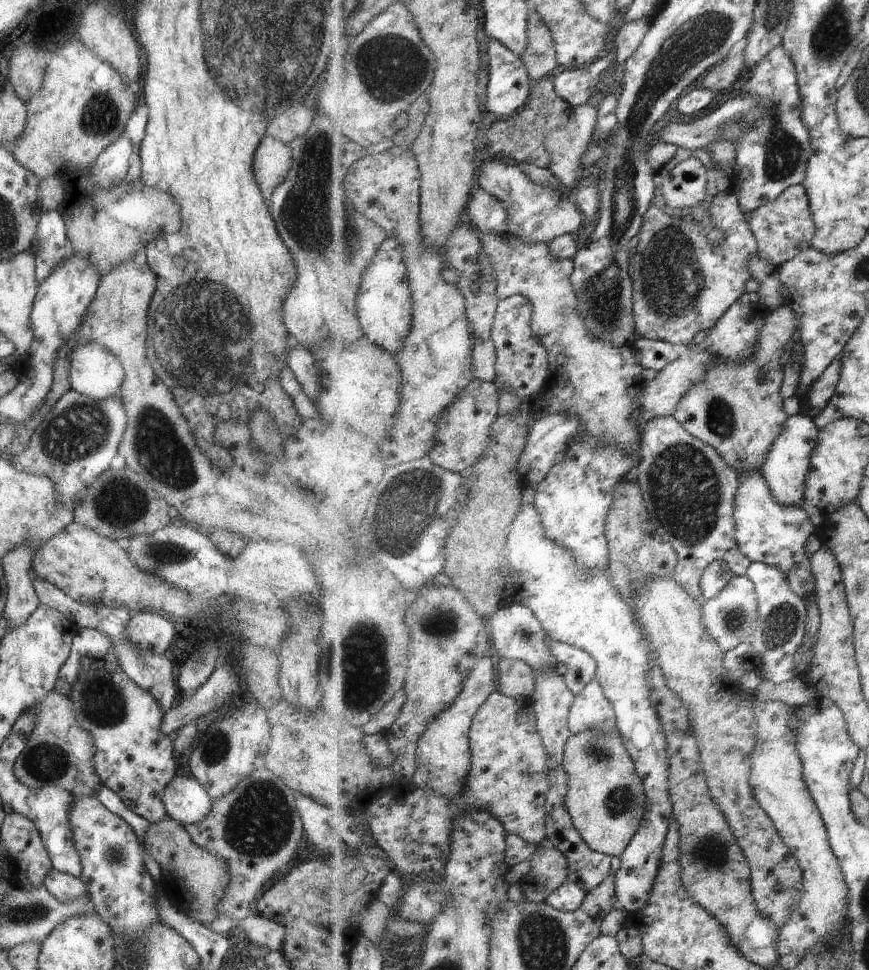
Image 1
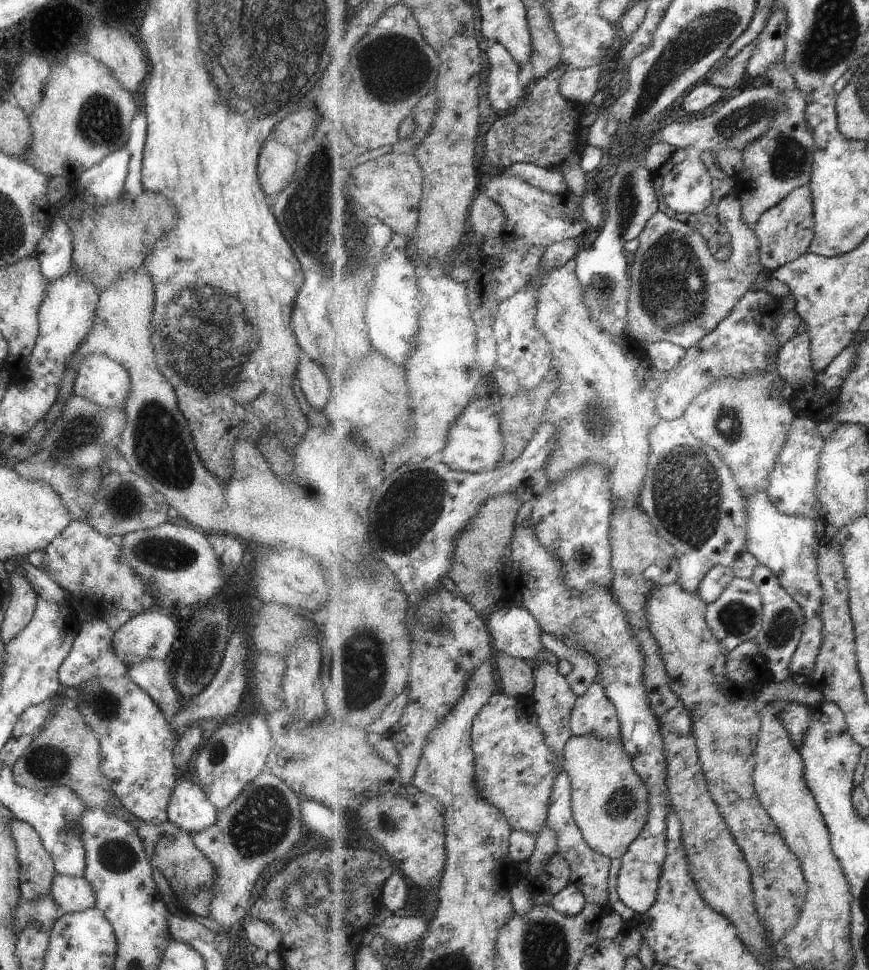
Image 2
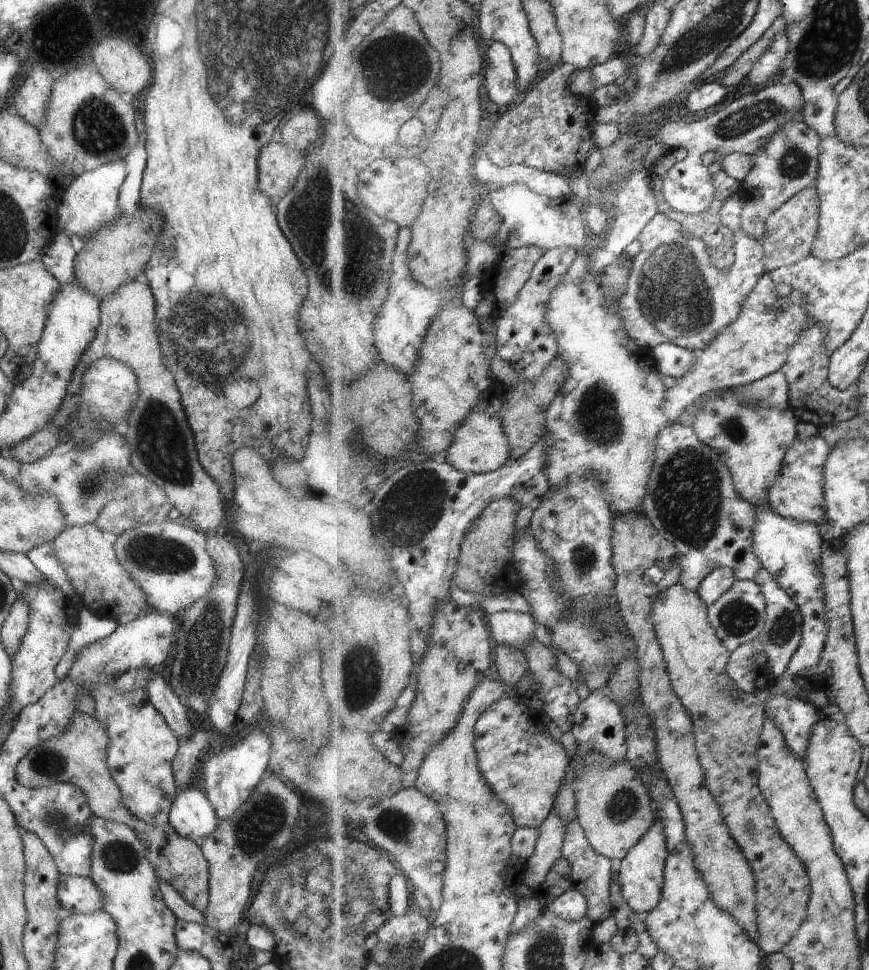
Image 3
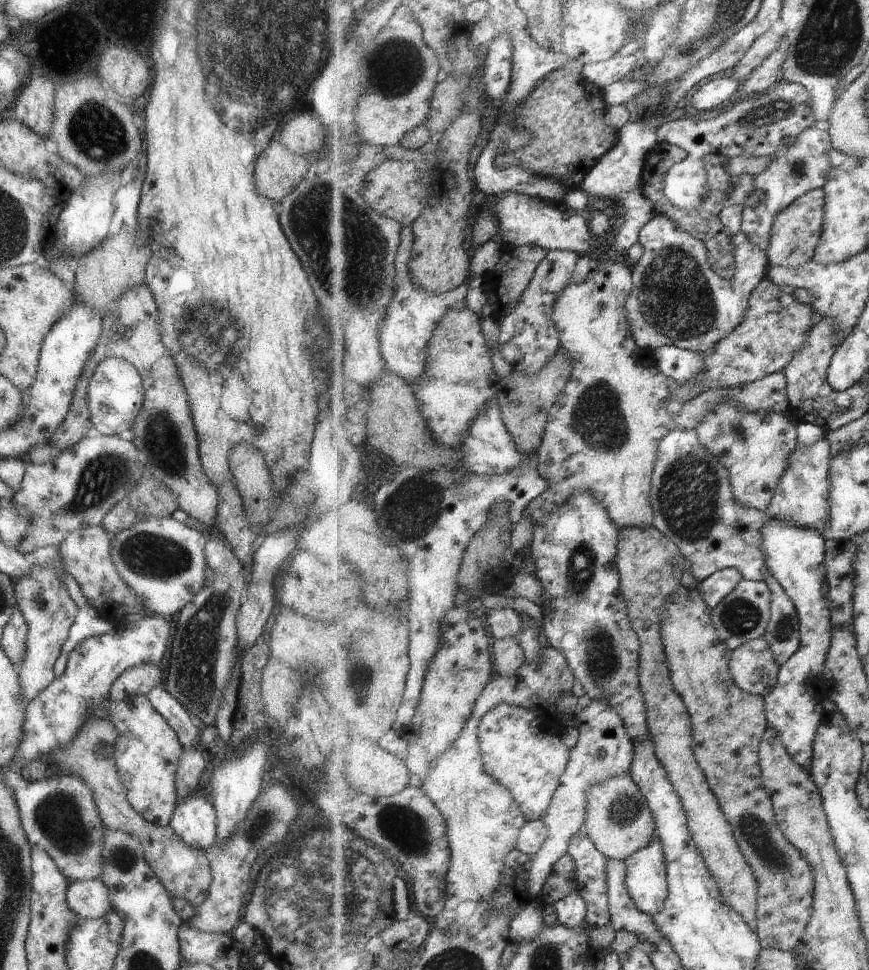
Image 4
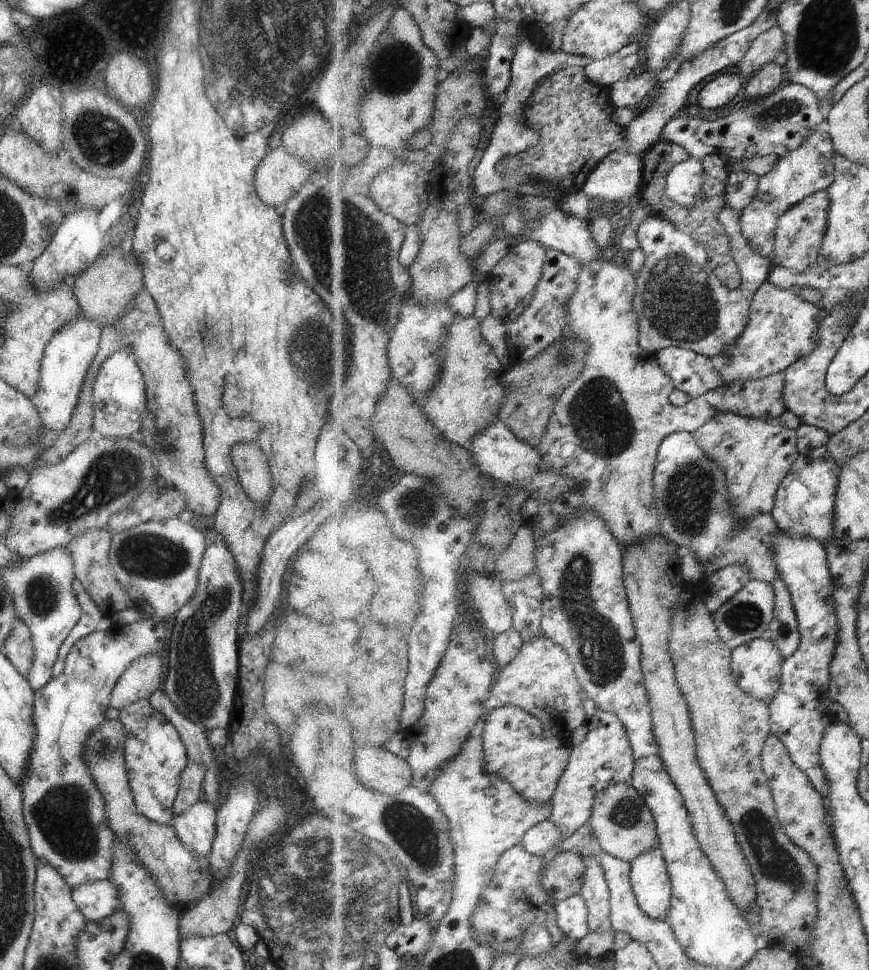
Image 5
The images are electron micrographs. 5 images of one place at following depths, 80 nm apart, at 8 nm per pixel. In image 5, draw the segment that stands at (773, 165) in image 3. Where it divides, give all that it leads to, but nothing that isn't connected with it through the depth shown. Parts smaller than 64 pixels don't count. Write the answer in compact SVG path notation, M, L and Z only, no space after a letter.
M829 133L812 134L797 150L780 157L771 173L760 177L759 188L753 202L741 212L743 236L754 245L760 255L776 258L776 232L782 216L819 191L826 191L835 182L834 139Z

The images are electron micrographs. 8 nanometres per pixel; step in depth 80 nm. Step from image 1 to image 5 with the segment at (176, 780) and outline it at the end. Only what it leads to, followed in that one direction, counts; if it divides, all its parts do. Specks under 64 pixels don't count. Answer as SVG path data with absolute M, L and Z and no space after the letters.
M197 801L171 820L174 832L183 846L199 856L206 856L212 845L215 811L216 808L209 803Z

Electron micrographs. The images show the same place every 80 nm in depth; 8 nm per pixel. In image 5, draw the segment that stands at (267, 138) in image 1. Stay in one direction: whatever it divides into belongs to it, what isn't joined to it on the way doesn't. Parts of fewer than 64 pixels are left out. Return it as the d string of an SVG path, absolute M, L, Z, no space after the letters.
M282 144L265 153L254 170L254 191L261 202L274 208L283 206L301 188L307 178L307 163L303 160L301 166L301 161L301 158L289 153Z

